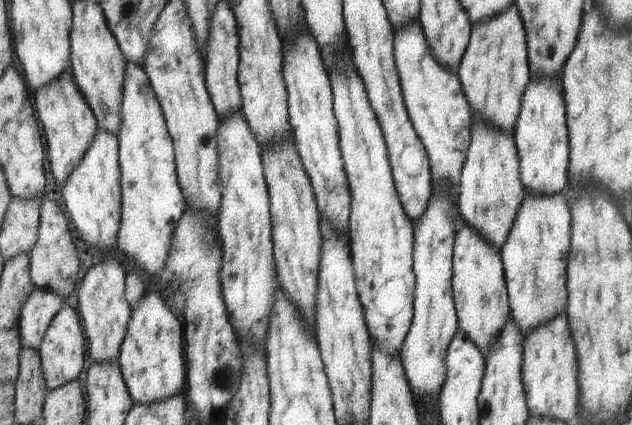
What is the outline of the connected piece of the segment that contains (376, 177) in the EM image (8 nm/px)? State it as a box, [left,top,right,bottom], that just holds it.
[330,44,415,354]

